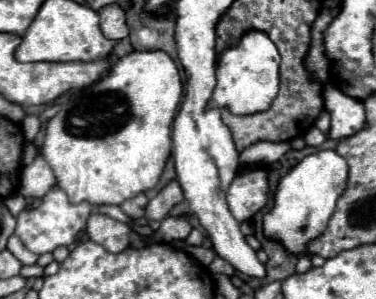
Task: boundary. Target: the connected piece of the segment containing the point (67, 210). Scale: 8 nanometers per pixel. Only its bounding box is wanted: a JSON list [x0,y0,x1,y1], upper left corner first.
[16,186,92,254]

